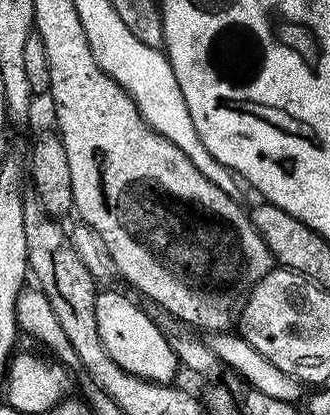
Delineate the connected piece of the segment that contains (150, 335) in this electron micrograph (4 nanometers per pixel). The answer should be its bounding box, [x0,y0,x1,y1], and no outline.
[95,291,179,384]

